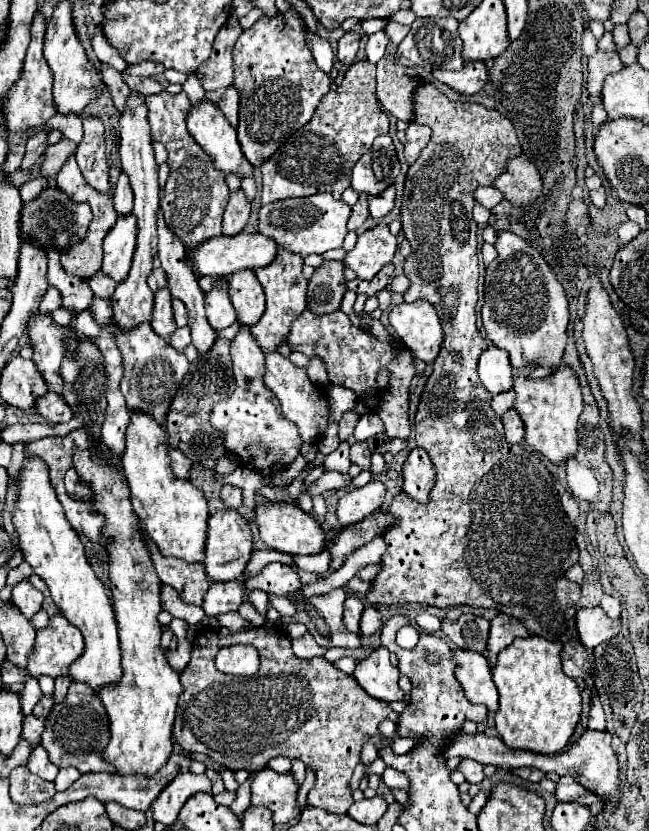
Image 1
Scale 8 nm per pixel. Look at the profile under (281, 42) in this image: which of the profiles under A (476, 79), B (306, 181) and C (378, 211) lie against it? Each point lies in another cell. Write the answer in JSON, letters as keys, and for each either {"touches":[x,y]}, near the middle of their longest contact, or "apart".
{"A":"apart","B":{"touches":[297,129]},"C":"apart"}

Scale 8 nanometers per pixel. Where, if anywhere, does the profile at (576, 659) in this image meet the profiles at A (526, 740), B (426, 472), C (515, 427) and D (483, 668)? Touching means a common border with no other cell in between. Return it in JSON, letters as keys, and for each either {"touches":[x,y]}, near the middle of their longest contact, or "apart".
{"A":{"touches":[559,654]},"B":{"touches":[434,479]},"C":{"touches":[504,434]},"D":"apart"}

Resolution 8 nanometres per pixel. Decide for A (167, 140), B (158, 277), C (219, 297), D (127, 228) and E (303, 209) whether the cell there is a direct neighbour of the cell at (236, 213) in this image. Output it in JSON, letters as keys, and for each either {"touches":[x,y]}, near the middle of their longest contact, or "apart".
{"A":{"touches":[223,213]},"B":"apart","C":"apart","D":"apart","E":"apart"}

